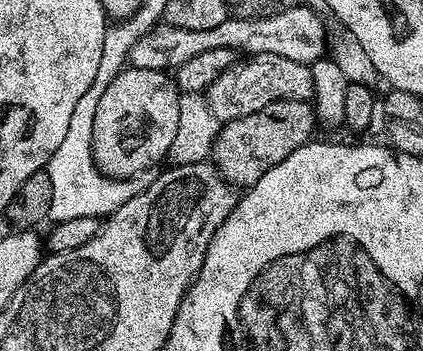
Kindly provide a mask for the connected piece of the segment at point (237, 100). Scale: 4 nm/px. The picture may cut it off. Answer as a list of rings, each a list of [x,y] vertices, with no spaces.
[[[261,54],[240,59],[226,68],[208,86],[205,97],[209,110],[221,122],[226,122],[257,114],[257,110],[265,110],[274,100],[314,101],[315,83],[308,65],[293,62],[293,58],[281,58],[281,54]]]

